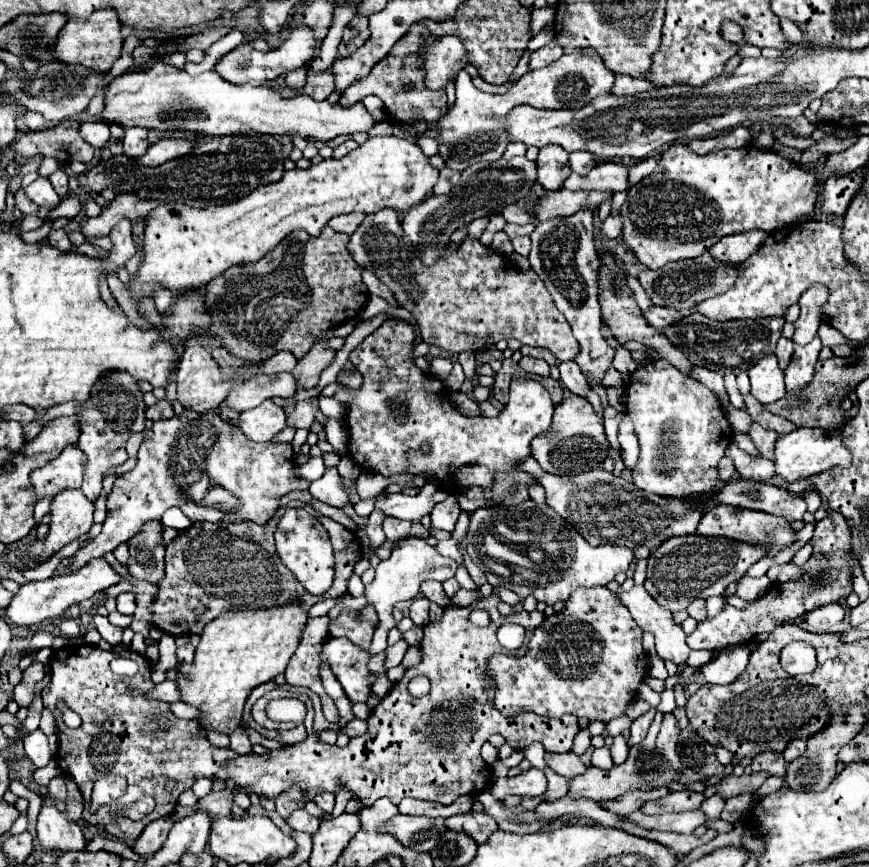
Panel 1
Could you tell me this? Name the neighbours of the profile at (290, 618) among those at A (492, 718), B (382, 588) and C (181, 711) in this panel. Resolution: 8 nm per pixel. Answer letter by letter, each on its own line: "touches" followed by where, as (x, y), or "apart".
A: touches (201, 724)
B: apart
C: touches (193, 705)

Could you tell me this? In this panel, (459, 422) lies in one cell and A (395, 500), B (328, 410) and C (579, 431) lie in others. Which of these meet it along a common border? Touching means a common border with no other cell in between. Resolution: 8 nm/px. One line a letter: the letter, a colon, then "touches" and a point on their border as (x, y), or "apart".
A: touches (440, 484)
B: touches (342, 406)
C: touches (542, 433)

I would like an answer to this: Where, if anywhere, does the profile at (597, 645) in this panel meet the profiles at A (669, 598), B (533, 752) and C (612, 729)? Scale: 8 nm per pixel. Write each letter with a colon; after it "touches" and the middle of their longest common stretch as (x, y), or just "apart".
A: apart
B: apart
C: touches (614, 717)

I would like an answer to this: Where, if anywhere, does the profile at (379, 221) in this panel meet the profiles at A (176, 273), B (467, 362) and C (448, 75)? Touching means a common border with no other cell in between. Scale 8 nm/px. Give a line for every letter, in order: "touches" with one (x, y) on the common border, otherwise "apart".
A: touches (383, 208)
B: touches (467, 350)
C: apart

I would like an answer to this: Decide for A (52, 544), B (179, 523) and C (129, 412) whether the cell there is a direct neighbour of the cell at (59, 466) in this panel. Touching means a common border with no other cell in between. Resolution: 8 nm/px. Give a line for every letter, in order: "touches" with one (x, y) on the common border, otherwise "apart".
A: touches (67, 488)
B: apart
C: touches (84, 463)

